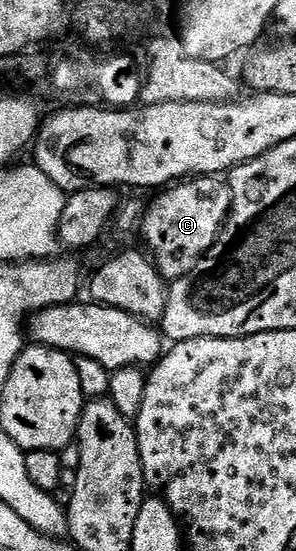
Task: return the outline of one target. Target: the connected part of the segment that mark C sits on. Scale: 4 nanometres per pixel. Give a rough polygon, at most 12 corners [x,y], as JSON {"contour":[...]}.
{"contour":[[214,175],[167,188],[141,218],[167,282],[190,273],[230,216]]}

